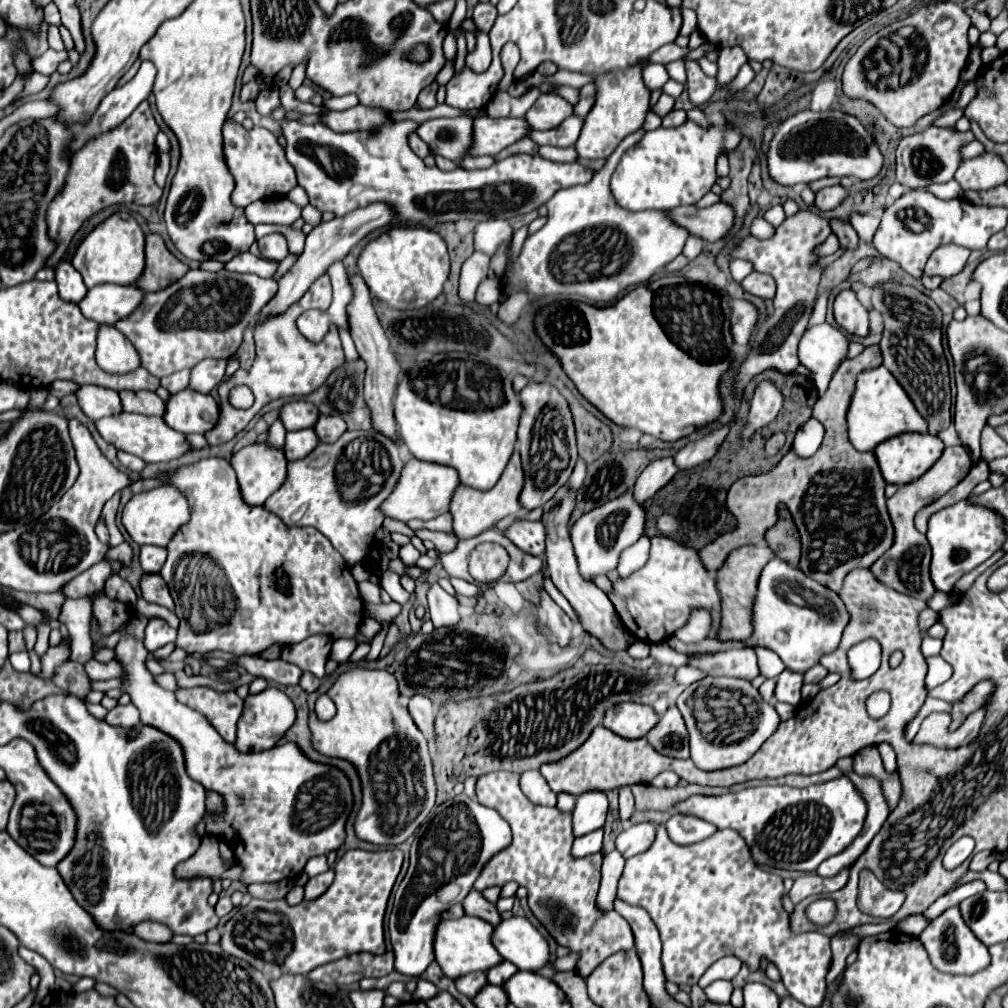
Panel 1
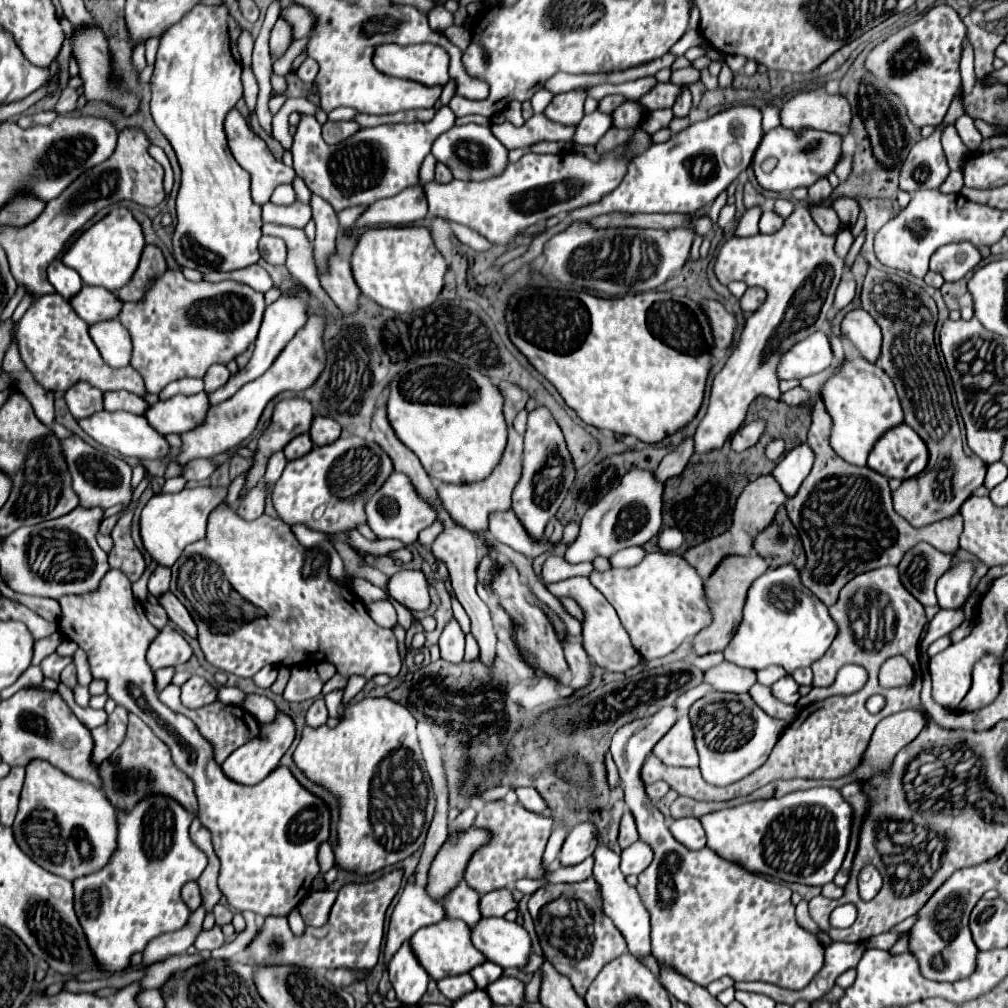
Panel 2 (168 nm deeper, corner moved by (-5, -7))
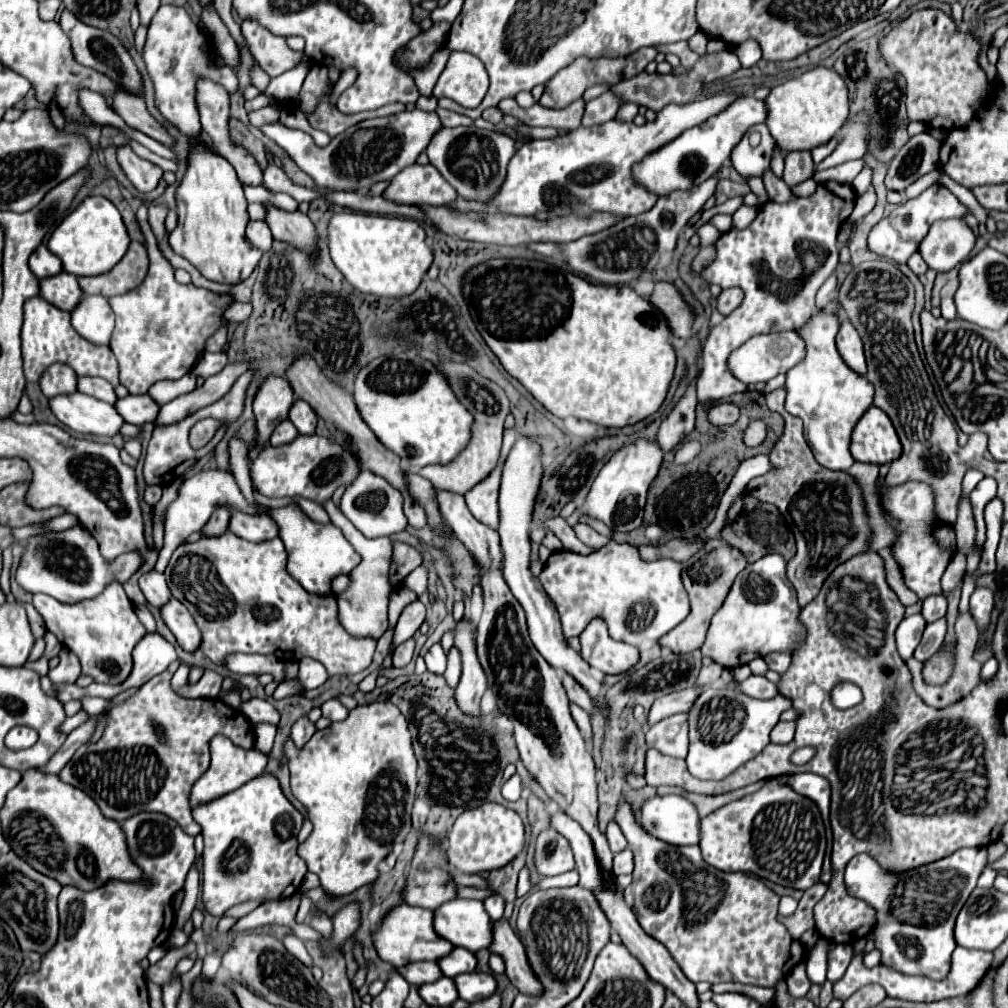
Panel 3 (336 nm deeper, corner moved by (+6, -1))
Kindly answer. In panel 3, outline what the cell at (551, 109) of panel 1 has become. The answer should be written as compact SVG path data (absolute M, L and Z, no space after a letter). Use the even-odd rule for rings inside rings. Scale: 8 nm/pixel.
M644 48L644 50L638 50L630 56L624 56L624 58L576 58L570 66L562 68L548 84L546 84L546 90L542 94L542 98L538 100L540 106L544 108L566 108L568 104L572 104L574 100L582 98L584 90L590 88L590 86L596 86L596 84L618 84L620 80L626 80L626 78L632 78L636 74L640 74L648 62L652 62L656 58L656 48Z

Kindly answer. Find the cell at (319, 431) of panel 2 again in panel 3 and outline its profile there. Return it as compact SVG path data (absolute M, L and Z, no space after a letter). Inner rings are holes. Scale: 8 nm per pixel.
M296 400L294 406L290 408L290 422L296 426L296 430L300 434L314 434L318 418L314 414L314 410L310 408L310 404L306 404L304 400Z

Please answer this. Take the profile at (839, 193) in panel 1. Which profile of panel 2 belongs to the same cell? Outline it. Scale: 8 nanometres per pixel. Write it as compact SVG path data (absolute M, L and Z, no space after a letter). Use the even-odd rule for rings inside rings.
M821 176L821 180L817 180L817 184L811 184L807 190L809 190L809 200L813 204L825 202L833 192L833 188L831 188L831 184L829 184L829 180L825 176Z

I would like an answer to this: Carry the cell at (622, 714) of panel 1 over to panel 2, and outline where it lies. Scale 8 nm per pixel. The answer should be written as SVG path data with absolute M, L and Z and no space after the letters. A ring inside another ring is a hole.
M665 706L657 714L635 720L623 728L619 728L611 742L611 758L619 770L621 786L625 790L625 804L627 810L633 814L639 840L651 846L655 858L639 874L637 892L641 896L643 906L651 916L651 954L661 960L665 966L673 966L677 972L687 976L691 982L699 986L709 986L711 982L729 976L735 982L743 980L761 980L789 990L803 990L813 976L821 970L825 960L823 944L809 932L805 932L795 922L795 906L791 904L791 890L785 884L775 884L765 880L759 874L751 874L737 864L731 864L719 858L713 850L689 850L679 844L667 824L663 814L655 808L651 798L645 794L645 784L641 782L641 768L653 750L653 746L671 730L677 722L677 708Z

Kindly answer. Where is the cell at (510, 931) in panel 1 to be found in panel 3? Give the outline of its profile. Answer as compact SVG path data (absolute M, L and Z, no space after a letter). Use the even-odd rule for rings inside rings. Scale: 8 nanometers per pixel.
M452 900L434 912L434 930L454 946L470 952L490 948L494 932L492 920L480 900Z

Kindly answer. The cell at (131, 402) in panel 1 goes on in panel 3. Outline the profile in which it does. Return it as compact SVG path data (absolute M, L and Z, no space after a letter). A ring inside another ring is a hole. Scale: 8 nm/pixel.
M90 376L80 378L80 380L78 380L78 390L80 390L82 394L94 396L94 398L98 398L98 400L104 400L104 402L108 402L108 404L112 404L112 406L118 402L118 396L116 396L112 384L106 382L106 380L102 380L102 378L90 378Z

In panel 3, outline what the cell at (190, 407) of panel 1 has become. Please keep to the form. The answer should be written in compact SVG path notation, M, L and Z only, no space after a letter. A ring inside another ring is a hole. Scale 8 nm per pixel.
M142 394L120 398L116 402L116 410L128 424L148 424L156 420L160 406L154 402L154 398L150 398L150 394Z

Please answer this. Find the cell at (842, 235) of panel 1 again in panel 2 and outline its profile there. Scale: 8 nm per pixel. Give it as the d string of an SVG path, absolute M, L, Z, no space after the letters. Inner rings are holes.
M817 204L817 206L809 206L809 212L815 220L815 224L825 232L825 234L833 234L839 228L839 216L835 214L833 208Z

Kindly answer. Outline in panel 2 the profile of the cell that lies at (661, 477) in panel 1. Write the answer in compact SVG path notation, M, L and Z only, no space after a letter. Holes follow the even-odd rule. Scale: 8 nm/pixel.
M689 436L689 438L683 438L681 444L661 460L661 464L655 470L657 472L655 474L657 480L659 482L665 482L667 478L681 474L683 468L687 466L687 462L689 462L691 454L693 454L693 438Z

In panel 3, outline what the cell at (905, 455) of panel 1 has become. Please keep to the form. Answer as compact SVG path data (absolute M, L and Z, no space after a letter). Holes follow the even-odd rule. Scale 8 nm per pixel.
M872 406L860 418L852 434L850 452L856 462L878 466L890 464L902 456L900 438L884 410Z

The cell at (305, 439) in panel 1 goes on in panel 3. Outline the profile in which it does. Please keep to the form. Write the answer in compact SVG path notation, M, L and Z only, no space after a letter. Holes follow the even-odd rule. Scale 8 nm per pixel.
M286 420L286 422L280 422L280 426L274 430L274 434L270 438L270 444L272 446L284 446L284 444L290 444L296 436L298 436L298 430L294 428L294 424L290 424Z

